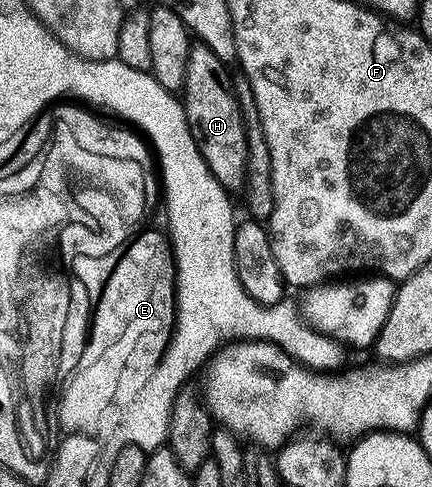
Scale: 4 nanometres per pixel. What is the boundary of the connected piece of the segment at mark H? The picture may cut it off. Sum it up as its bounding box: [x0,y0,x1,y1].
[181,42,250,192]

